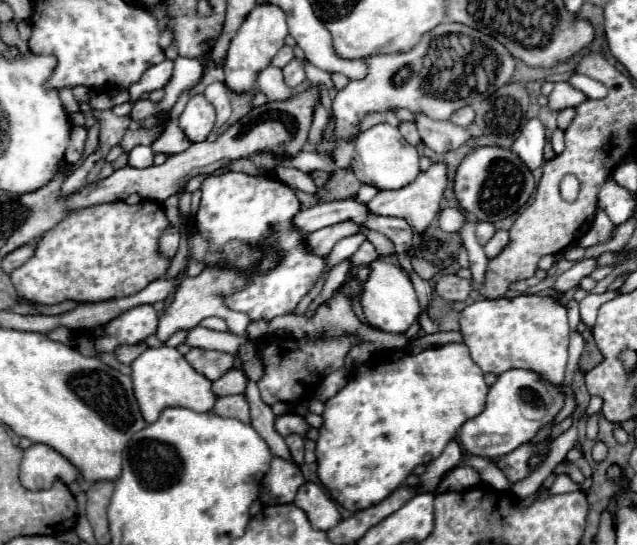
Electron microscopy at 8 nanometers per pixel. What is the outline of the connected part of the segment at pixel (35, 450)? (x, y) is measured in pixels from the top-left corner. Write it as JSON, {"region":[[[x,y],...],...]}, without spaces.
{"region":[[[36,443],[24,449],[20,461],[20,483],[30,489],[50,489],[56,481],[70,485],[76,479],[76,467],[48,445]]]}

